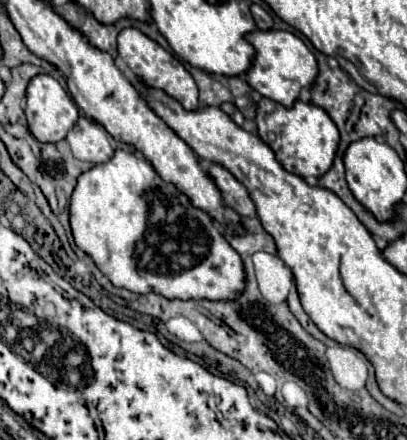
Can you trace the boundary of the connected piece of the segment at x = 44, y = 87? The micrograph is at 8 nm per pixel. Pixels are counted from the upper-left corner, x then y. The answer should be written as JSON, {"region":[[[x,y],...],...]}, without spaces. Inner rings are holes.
{"region":[[[37,74],[29,80],[27,86],[27,106],[25,106],[25,116],[31,134],[39,142],[59,142],[67,136],[67,132],[75,126],[79,118],[79,110],[69,98],[69,94],[63,90],[63,86],[49,74]]]}

